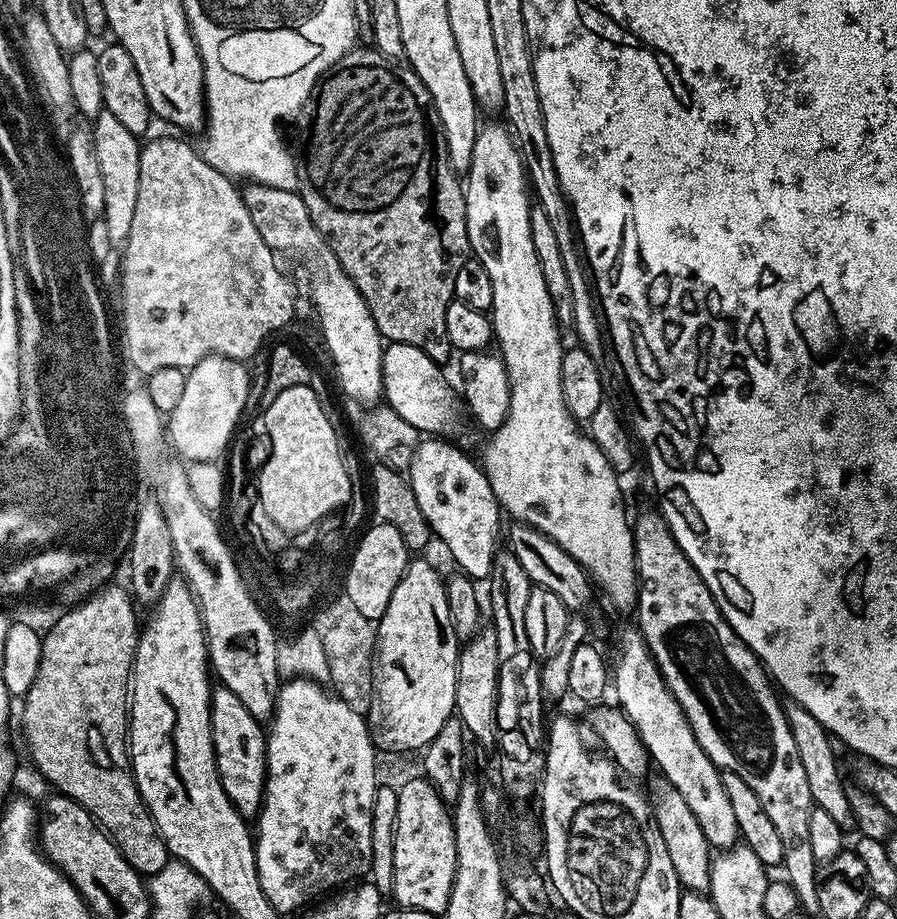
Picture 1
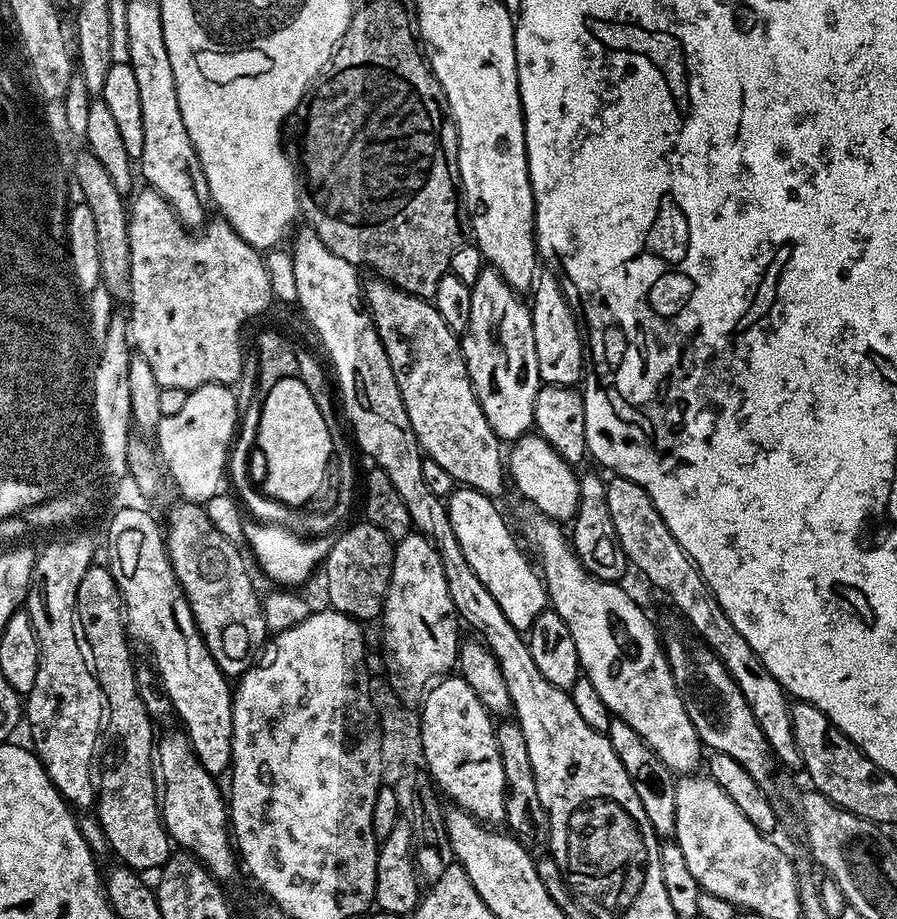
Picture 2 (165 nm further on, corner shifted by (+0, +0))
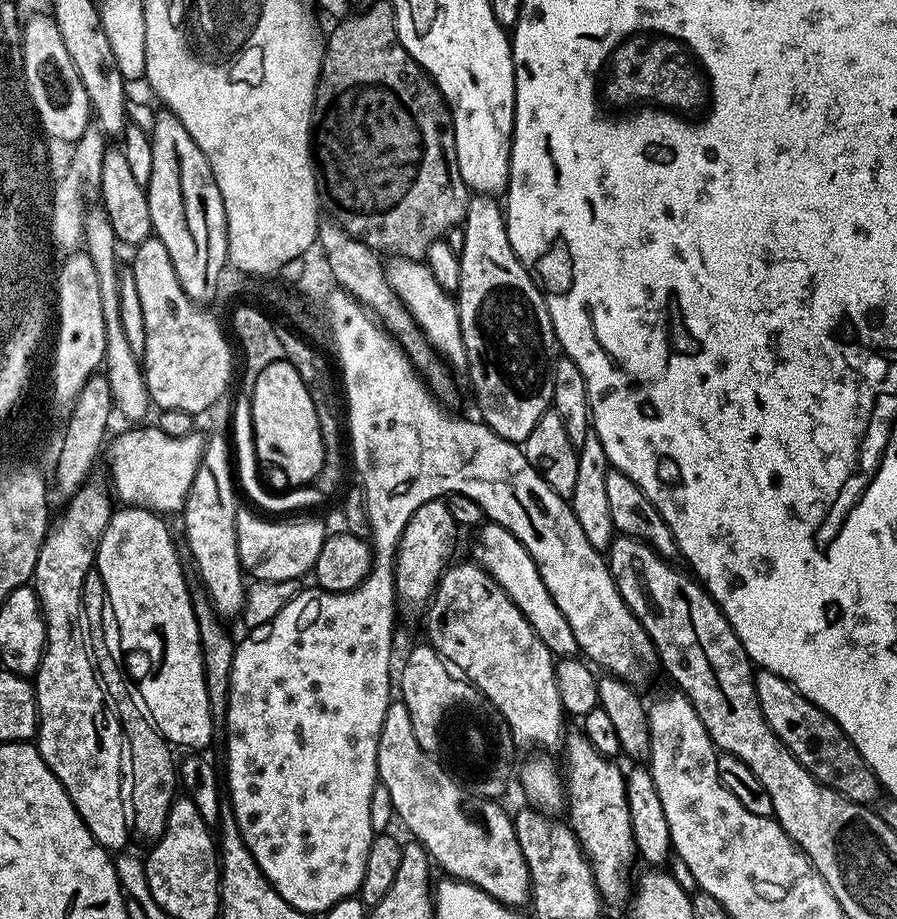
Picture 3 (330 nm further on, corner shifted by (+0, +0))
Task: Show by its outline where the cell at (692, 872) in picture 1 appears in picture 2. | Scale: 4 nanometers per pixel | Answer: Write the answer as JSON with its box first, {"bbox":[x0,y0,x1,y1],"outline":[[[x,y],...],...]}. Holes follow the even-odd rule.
{"bbox":[607,718,677,838],"outline":[[[615,718],[610,722],[607,733],[610,746],[614,746],[614,754],[618,754],[618,762],[626,770],[630,782],[634,786],[634,794],[642,802],[642,810],[646,810],[646,818],[650,818],[650,826],[654,826],[656,835],[661,838],[672,838],[676,835],[676,781],[677,777],[668,769],[666,762],[650,750],[650,746],[625,720]]]}

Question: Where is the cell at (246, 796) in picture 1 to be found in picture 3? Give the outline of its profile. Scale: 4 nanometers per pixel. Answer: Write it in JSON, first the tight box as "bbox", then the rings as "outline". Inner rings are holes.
{"bbox":[95,506,214,750],"outline":[[[124,506],[119,510],[113,511],[110,522],[102,534],[100,548],[96,551],[95,571],[102,574],[102,582],[106,586],[106,594],[112,603],[114,618],[116,619],[116,636],[118,637],[118,648],[124,652],[132,652],[136,659],[136,668],[140,671],[140,692],[138,700],[142,705],[147,717],[156,725],[160,735],[168,741],[169,745],[177,749],[184,750],[204,750],[208,743],[214,740],[212,735],[212,720],[210,712],[210,702],[207,700],[206,682],[204,681],[203,654],[200,650],[200,640],[198,634],[198,622],[195,621],[194,610],[191,606],[190,585],[184,581],[184,568],[180,565],[180,556],[176,553],[176,544],[172,541],[172,536],[168,533],[168,528],[163,524],[161,517],[157,513],[139,506]]]}

